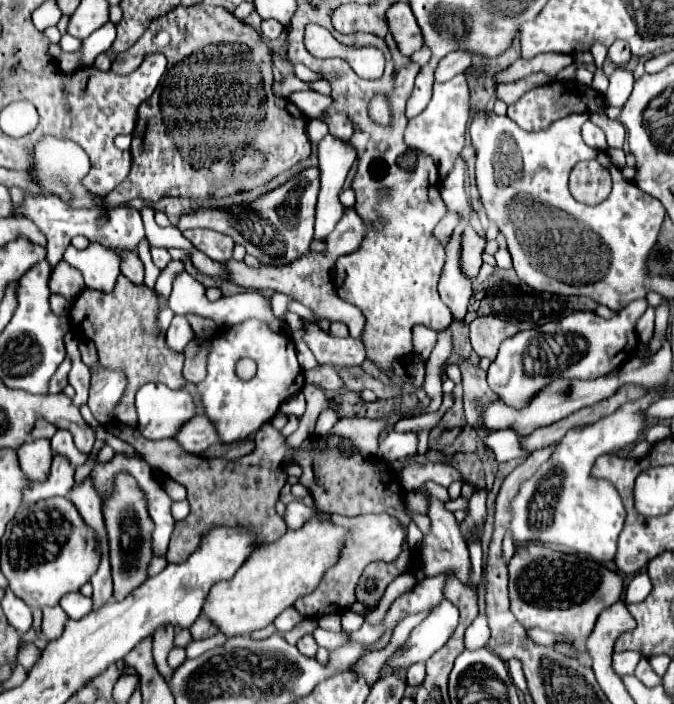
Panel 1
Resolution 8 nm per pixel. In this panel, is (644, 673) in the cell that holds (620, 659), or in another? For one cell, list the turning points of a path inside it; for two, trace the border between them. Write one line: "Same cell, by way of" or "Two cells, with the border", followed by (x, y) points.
Two cells, with the border (634, 676), (634, 671), (636, 671), (636, 665), (638, 665), (638, 663), (640, 663), (640, 661), (643, 658)

